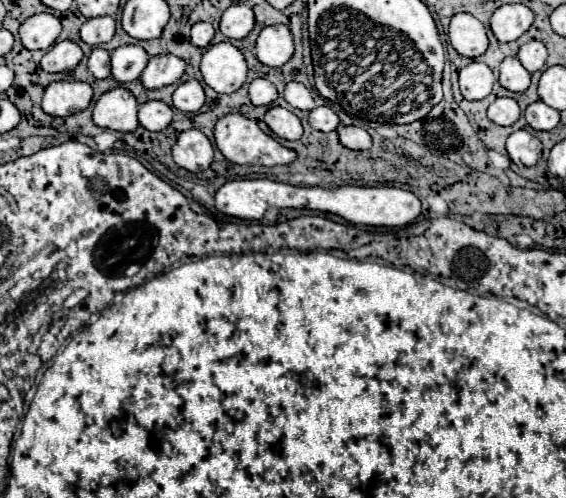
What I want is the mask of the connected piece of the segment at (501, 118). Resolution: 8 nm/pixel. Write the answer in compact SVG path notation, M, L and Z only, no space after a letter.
M497 97L487 109L487 117L497 125L513 125L519 119L519 115L519 105L511 97Z

